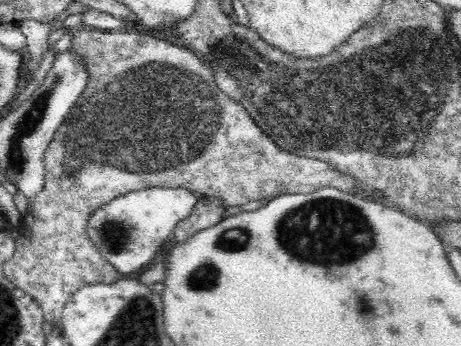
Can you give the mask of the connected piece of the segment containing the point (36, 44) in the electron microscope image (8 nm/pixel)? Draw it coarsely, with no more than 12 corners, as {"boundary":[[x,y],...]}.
{"boundary":[[24,19],[17,25],[27,39],[30,81],[48,51],[50,22]]}

